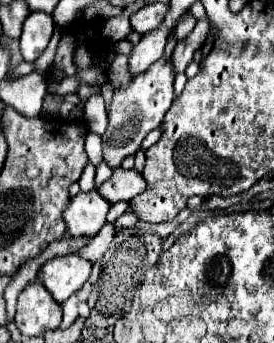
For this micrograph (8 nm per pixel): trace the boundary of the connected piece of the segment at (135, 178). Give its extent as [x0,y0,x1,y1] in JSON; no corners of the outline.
[96,168,146,204]

